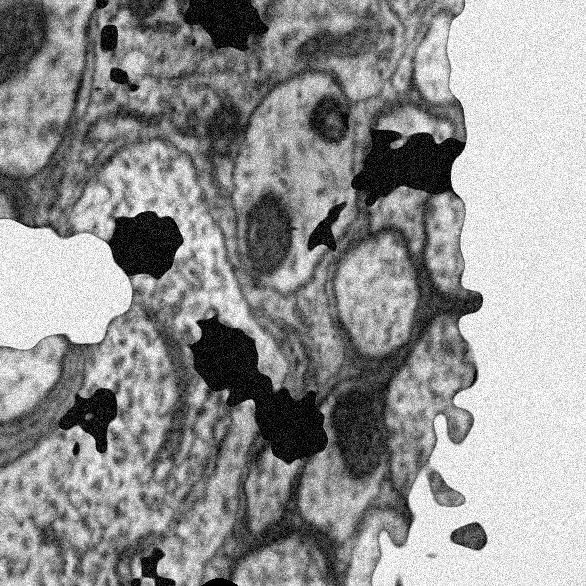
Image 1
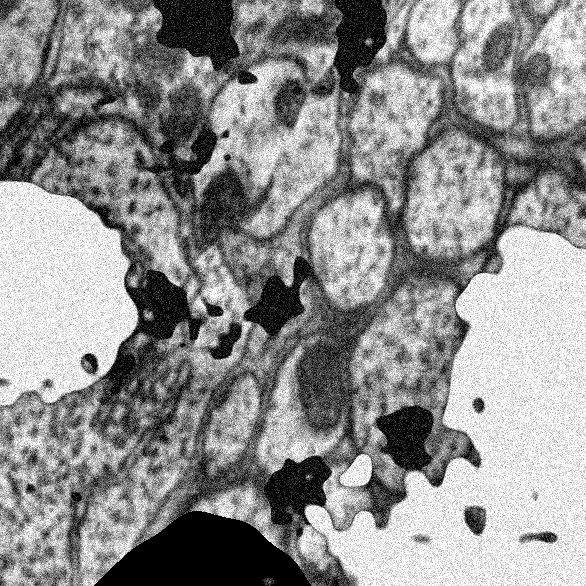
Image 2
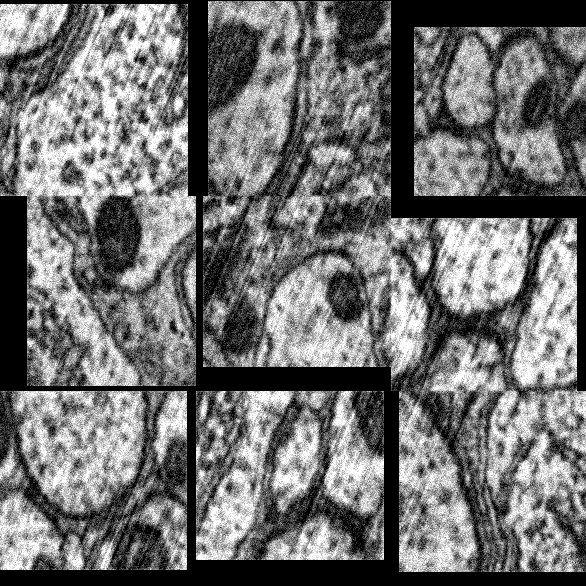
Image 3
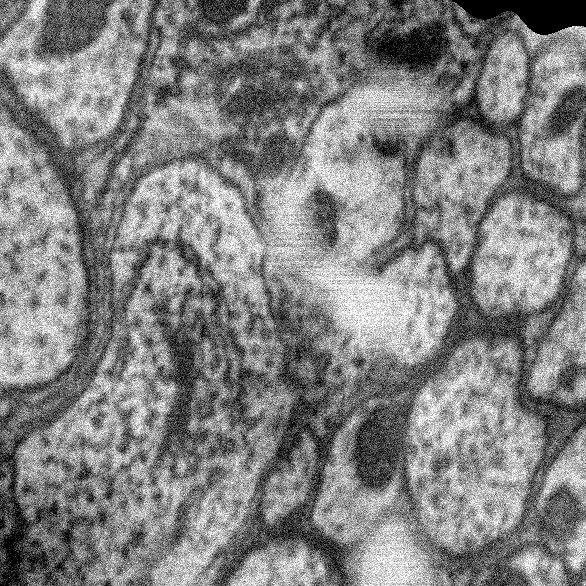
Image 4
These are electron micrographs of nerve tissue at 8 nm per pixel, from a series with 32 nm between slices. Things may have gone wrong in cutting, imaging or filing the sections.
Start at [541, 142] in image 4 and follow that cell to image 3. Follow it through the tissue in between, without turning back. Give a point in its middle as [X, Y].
[525, 126]

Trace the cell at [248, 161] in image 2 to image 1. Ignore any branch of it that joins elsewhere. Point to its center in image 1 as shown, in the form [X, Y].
[295, 193]

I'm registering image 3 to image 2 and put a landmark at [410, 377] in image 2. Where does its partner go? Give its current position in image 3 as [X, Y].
[72, 400]

